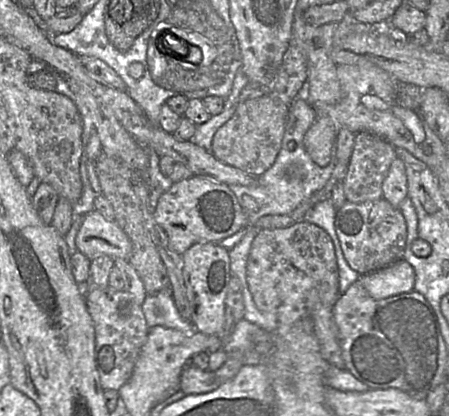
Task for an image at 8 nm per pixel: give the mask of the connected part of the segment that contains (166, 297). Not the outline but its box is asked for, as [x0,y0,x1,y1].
[141,288,195,334]

